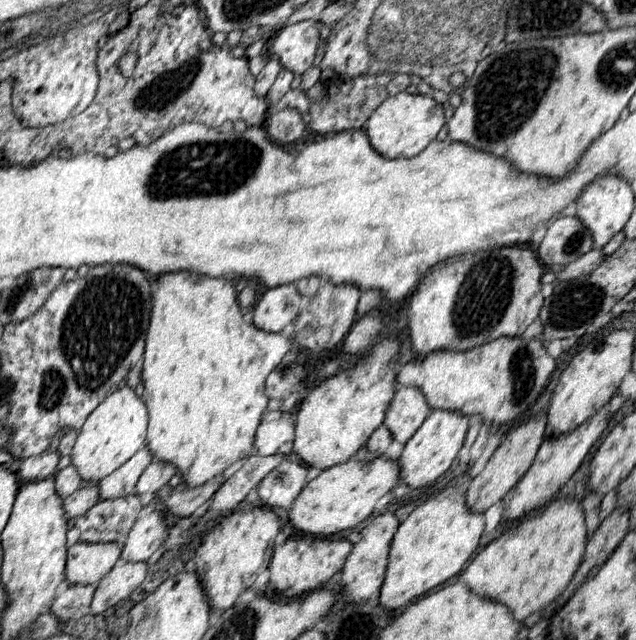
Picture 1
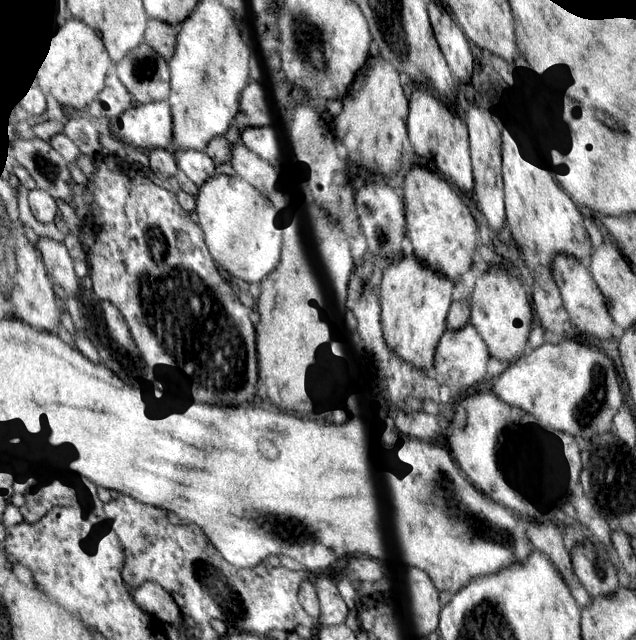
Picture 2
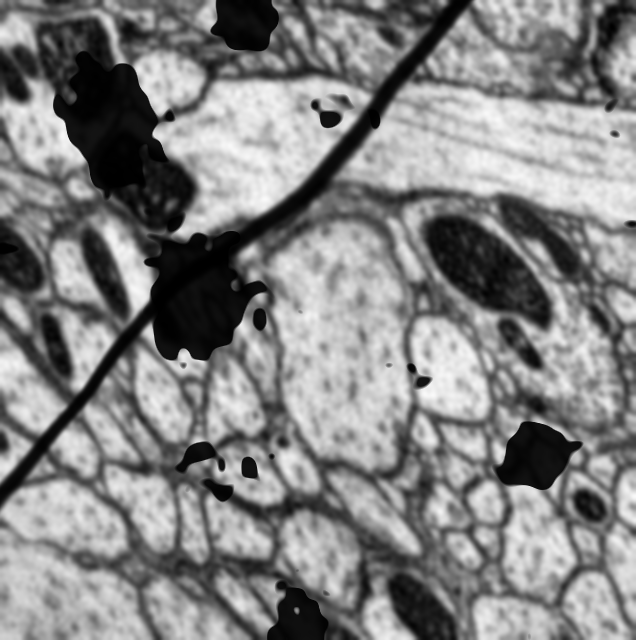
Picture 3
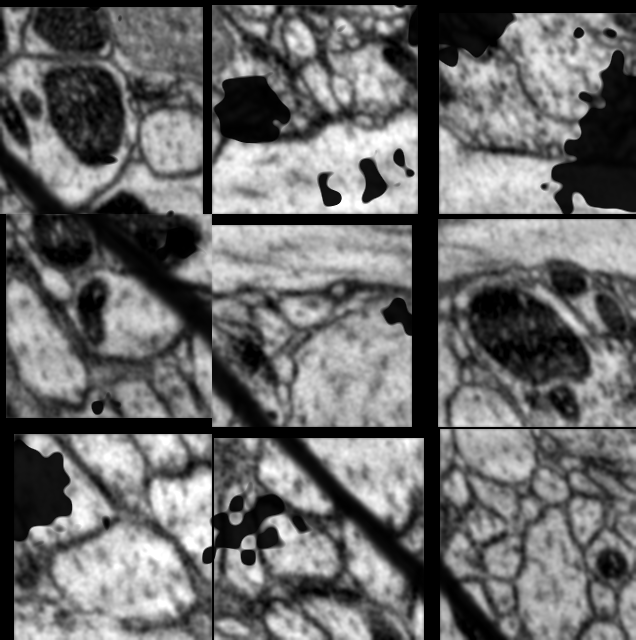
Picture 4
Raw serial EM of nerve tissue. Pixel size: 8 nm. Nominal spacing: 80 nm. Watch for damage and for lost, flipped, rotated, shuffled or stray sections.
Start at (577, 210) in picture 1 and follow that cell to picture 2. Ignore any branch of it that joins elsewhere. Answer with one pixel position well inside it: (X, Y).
(606, 623)

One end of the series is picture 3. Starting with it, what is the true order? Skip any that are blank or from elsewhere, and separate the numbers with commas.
3, 4, 2, 1

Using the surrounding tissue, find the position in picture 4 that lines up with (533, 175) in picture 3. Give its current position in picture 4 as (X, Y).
(577, 230)

